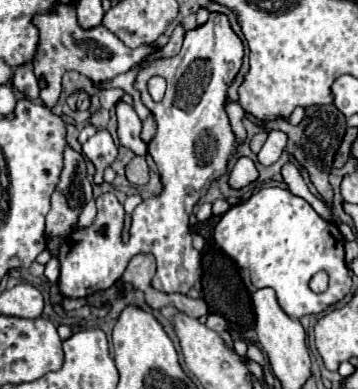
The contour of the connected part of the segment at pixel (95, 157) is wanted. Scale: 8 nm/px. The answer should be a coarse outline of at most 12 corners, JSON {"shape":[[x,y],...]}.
{"shape":[[98,131],[82,153],[94,163],[94,185],[106,167],[116,161],[118,147],[108,131]]}

